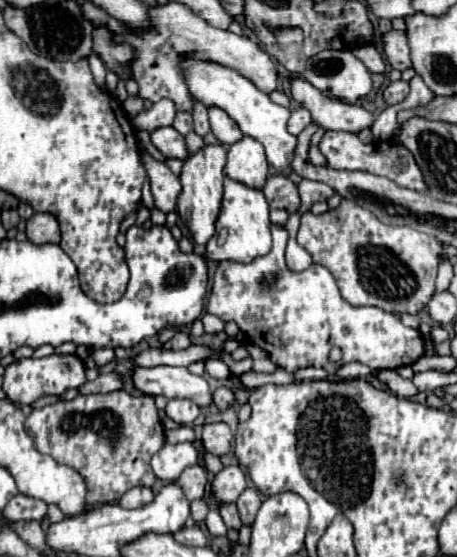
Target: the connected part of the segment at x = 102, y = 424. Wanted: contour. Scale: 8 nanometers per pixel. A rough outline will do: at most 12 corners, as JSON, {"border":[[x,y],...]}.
{"border":[[125,390],[33,410],[35,448],[87,506],[151,488],[155,400]]}

